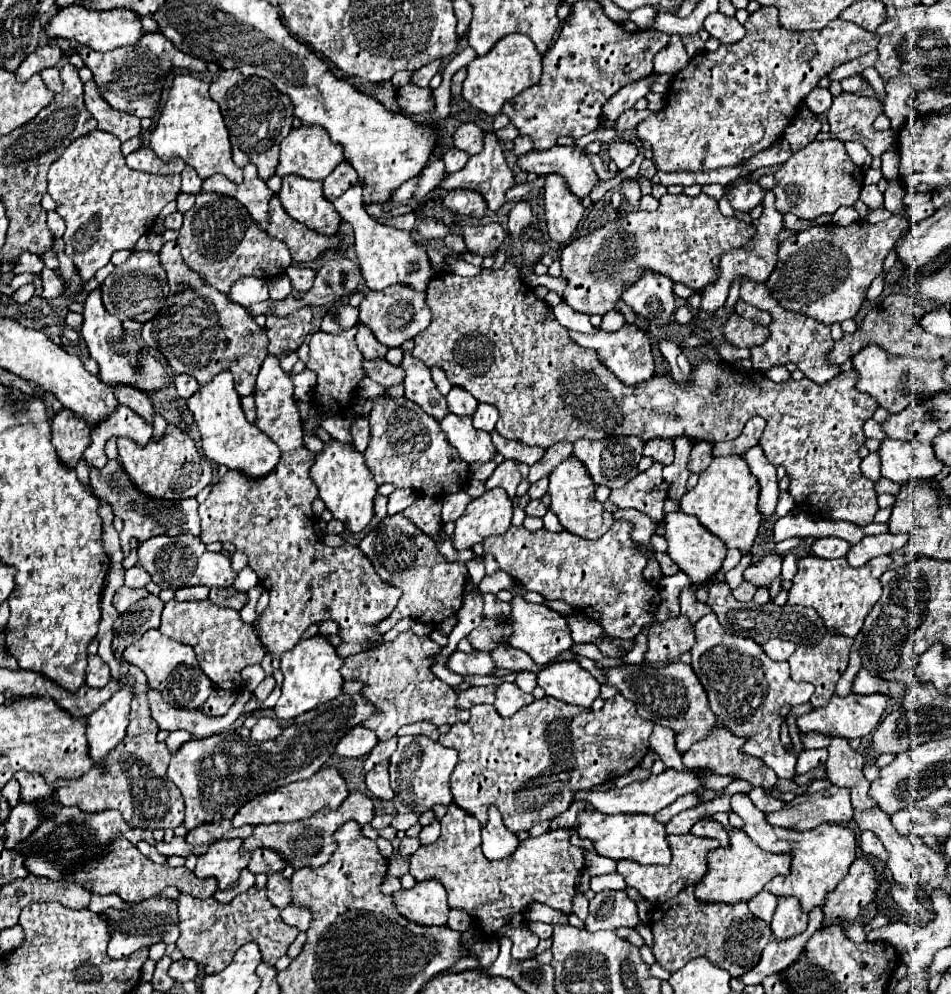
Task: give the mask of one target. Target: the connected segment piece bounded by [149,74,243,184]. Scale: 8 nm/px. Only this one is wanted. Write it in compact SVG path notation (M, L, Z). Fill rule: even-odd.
M189 74L175 76L173 88L163 106L159 122L157 122L155 130L151 132L149 148L163 162L169 162L175 156L183 158L191 168L195 168L195 172L199 174L201 180L205 180L213 174L223 174L231 182L237 182L237 184L243 182L243 170L239 166L235 166L235 162L231 160L229 132L225 128L219 106L209 96L209 86L195 76L189 76Z

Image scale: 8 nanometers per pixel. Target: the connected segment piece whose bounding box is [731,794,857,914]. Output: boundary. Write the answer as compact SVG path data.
M733 794L731 796L731 810L739 814L745 822L747 836L765 852L777 854L791 854L791 874L785 878L773 878L765 890L777 898L795 896L801 904L801 910L809 914L813 908L825 902L825 896L835 890L835 886L845 878L849 866L855 860L855 834L839 824L819 824L815 830L797 832L781 827L771 826L765 822L765 812L757 810L747 794Z

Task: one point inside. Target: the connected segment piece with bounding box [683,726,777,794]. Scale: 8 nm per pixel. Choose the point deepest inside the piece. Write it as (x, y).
(719, 752)

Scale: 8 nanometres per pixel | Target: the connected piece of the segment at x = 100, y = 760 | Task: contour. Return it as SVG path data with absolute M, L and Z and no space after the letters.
M131 678L121 680L121 690L87 718L87 744L93 764L105 764L109 752L125 738L129 724L129 704L133 698L129 680Z

